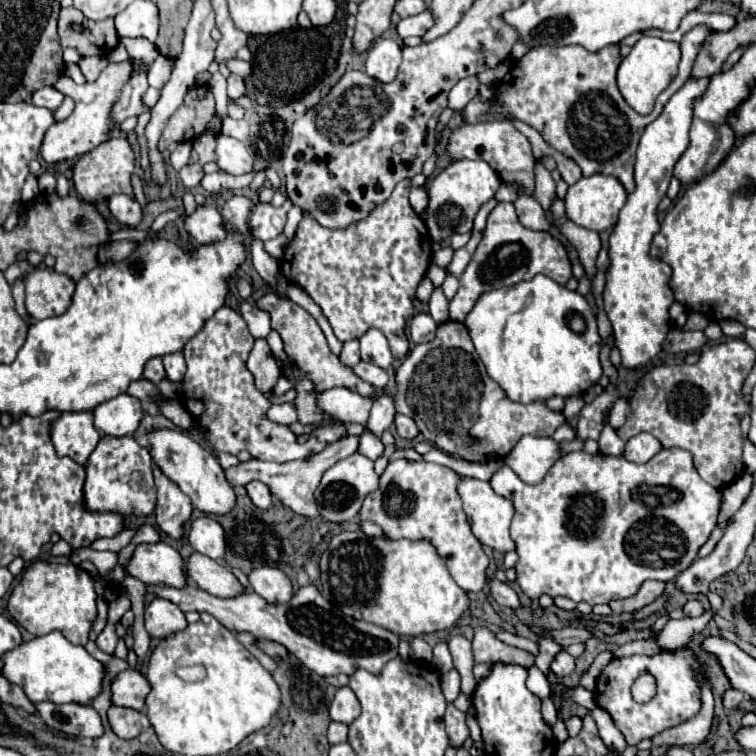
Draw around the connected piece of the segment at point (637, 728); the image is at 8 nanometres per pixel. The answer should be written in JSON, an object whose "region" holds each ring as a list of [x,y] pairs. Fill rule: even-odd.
{"region":[[[691,648],[659,652],[653,656],[635,654],[629,658],[613,658],[597,678],[597,704],[611,714],[615,726],[627,738],[627,744],[639,744],[645,738],[653,738],[655,734],[693,718],[701,710],[699,676],[705,678],[705,672]],[[643,672],[655,676],[657,694],[647,704],[637,704],[631,696],[631,686]]]}

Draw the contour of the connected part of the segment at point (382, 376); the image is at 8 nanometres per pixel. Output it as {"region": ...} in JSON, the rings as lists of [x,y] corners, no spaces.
{"region":[[[359,362],[359,364],[353,368],[353,372],[355,372],[359,378],[363,378],[365,382],[373,384],[375,388],[385,388],[385,386],[387,386],[387,380],[389,380],[387,372],[385,372],[383,368],[379,368],[379,366],[371,364],[371,362]]]}

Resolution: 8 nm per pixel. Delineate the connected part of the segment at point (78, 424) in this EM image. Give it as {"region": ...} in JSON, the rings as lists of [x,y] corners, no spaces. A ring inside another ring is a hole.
{"region":[[[65,412],[51,424],[51,440],[59,456],[67,456],[77,464],[87,464],[101,434],[93,426],[93,412]]]}

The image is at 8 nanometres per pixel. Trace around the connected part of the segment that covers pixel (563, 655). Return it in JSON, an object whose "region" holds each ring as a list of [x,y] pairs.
{"region":[[[561,650],[561,652],[555,656],[553,664],[551,664],[551,672],[553,672],[557,678],[565,678],[565,676],[569,676],[573,670],[575,670],[575,658],[573,658],[571,654],[567,654],[565,650]]]}

